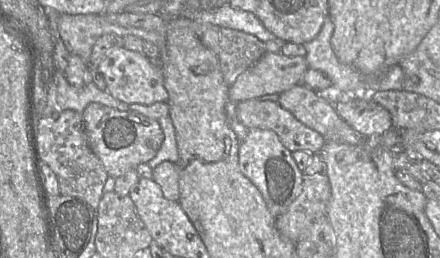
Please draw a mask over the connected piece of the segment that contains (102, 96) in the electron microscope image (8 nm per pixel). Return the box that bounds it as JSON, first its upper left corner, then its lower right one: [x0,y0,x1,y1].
[47,71,128,113]

